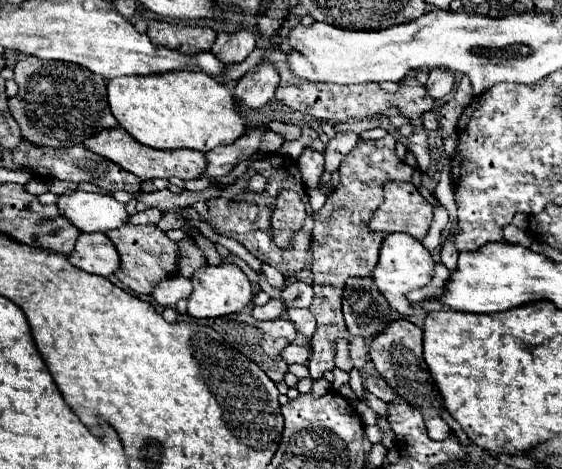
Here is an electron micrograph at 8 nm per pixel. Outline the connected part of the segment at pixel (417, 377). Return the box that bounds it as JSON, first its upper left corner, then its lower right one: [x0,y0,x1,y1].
[370,319,452,441]

